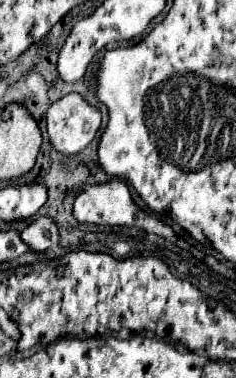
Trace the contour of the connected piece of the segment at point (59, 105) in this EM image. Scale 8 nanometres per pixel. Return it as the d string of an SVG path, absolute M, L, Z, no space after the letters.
M75 93L55 101L47 111L49 143L61 155L83 151L97 135L99 125L101 113Z

